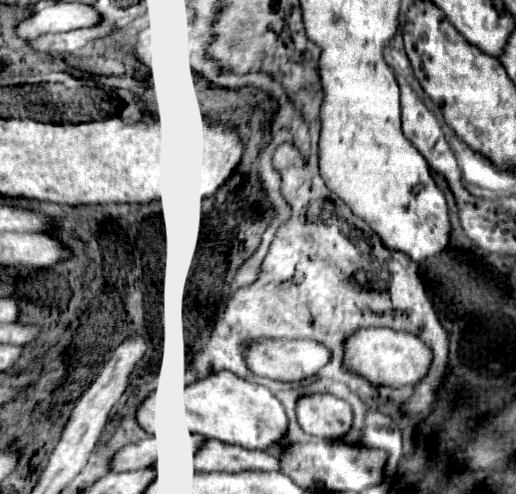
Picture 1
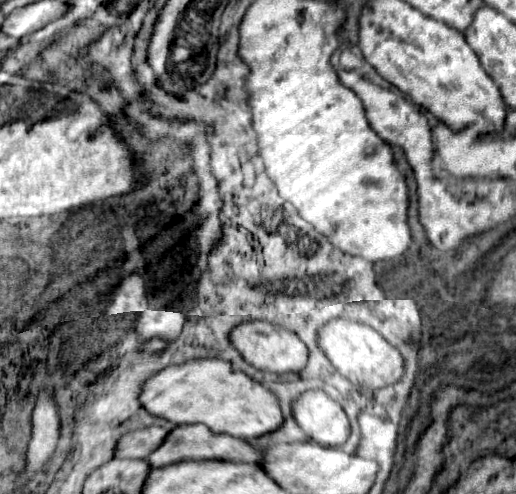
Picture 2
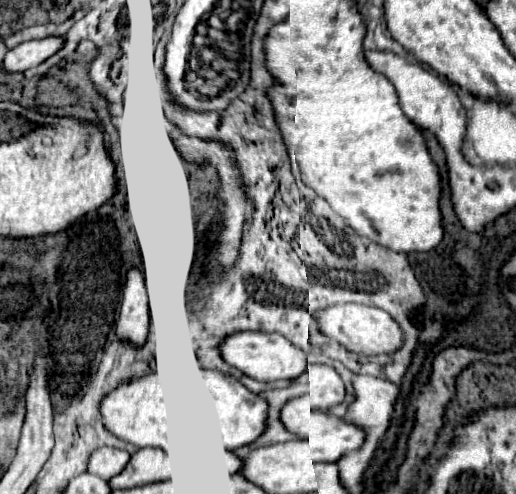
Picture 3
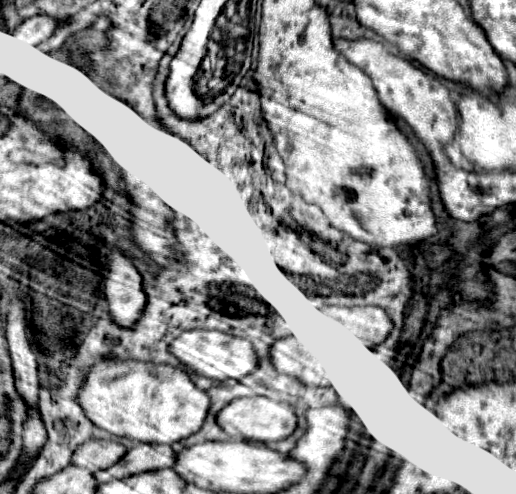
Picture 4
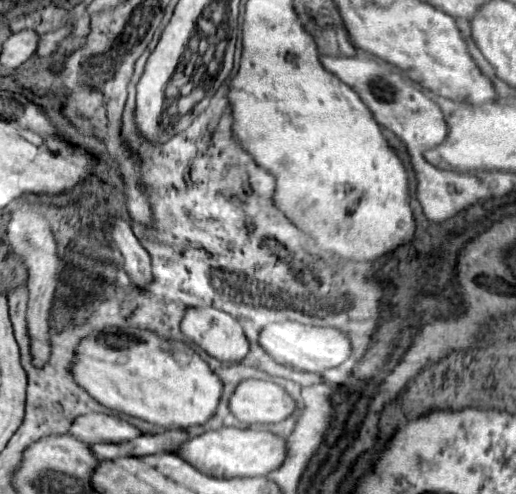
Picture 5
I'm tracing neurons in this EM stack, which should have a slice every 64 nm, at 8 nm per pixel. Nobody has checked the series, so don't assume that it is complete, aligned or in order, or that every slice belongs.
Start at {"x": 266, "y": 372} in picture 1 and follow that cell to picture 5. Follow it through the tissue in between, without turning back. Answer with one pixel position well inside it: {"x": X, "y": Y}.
{"x": 217, "y": 333}

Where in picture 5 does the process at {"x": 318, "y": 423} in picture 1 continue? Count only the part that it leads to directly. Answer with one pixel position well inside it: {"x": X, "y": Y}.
{"x": 256, "y": 403}

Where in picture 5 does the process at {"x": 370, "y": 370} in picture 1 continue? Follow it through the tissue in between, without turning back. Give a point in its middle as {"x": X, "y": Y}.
{"x": 303, "y": 348}

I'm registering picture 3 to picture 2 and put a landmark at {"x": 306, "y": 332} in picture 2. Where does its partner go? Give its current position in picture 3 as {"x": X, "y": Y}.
{"x": 321, "y": 318}

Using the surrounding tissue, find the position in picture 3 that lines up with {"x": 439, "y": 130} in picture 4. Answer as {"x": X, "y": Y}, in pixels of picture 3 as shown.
{"x": 447, "y": 125}

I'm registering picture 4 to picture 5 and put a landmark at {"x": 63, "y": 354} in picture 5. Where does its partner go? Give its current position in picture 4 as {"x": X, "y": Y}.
{"x": 50, "y": 374}

